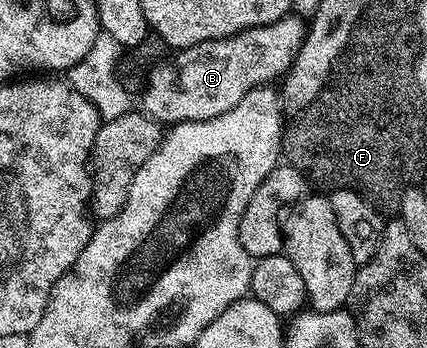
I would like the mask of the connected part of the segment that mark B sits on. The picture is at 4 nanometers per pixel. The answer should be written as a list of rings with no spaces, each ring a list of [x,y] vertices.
[[[287,16],[267,26],[248,28],[226,38],[213,38],[179,49],[171,62],[163,61],[149,71],[150,79],[144,82],[141,95],[141,109],[159,124],[173,124],[212,120],[228,112],[228,108],[236,108],[250,90],[273,83],[270,82],[273,78],[281,79],[294,63],[308,29],[303,19],[301,22],[294,17]]]

